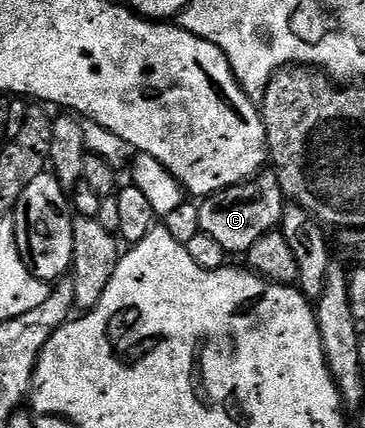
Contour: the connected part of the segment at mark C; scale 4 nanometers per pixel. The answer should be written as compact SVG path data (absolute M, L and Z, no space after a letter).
M261 173L252 176L244 183L201 198L198 206L201 230L198 237L192 238L186 246L190 257L194 257L194 261L202 265L202 269L213 271L225 266L224 251L243 256L250 249L250 245L258 241L258 237L277 230L286 200L282 185L275 173Z

